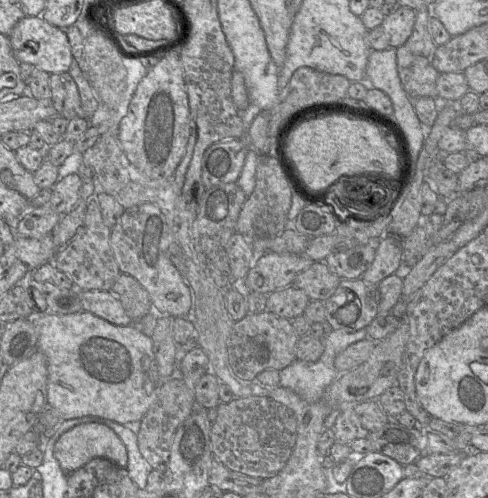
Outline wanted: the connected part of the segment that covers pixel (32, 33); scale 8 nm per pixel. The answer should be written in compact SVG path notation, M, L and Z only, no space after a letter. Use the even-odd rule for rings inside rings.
M25 16L12 29L9 40L19 62L30 63L49 74L69 72L73 56L64 29L51 25L42 16Z

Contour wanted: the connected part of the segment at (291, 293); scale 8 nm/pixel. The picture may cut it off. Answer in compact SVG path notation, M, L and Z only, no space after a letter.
M291 285L267 296L267 310L279 317L292 320L304 315L310 301L303 291Z

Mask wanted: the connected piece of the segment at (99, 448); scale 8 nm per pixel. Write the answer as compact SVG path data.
M101 423L79 424L62 434L54 446L61 469L70 474L94 458L107 459L126 468L128 453L119 436Z

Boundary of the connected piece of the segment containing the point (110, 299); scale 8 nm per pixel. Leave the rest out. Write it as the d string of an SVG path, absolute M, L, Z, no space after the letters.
M79 291L82 311L87 311L116 326L127 326L131 319L111 291Z

